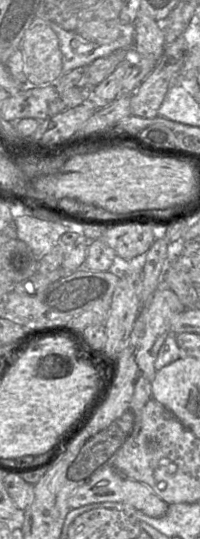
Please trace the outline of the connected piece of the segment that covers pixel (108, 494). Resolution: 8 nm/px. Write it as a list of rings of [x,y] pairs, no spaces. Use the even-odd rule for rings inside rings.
[[[112,466],[95,473],[69,498],[70,509],[103,502],[130,504],[145,515],[154,518],[164,516],[169,506],[150,487],[125,477]]]

